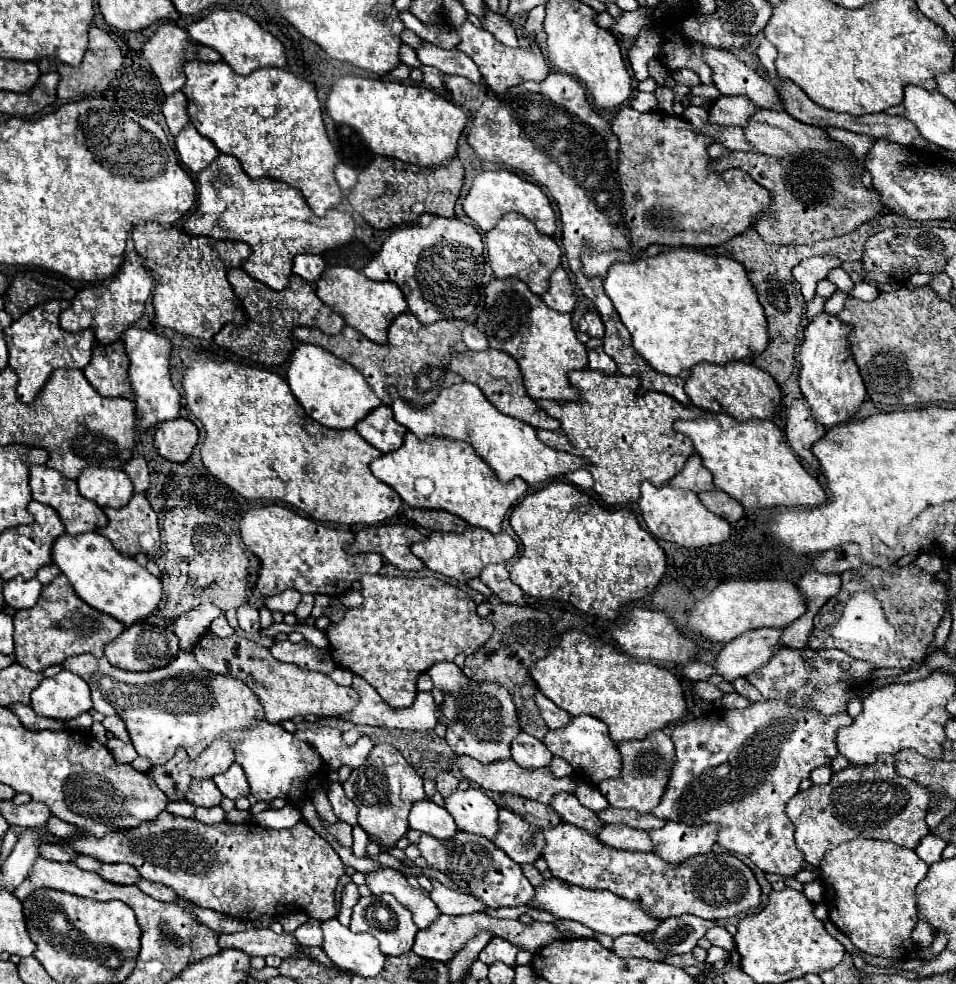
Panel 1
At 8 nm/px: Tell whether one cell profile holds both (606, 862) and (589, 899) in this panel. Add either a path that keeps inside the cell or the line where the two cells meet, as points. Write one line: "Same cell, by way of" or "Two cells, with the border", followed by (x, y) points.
Two cells, with the border (554, 877), (571, 885), (587, 889), (609, 890), (618, 896), (623, 896), (626, 900), (638, 901), (648, 914), (659, 918), (661, 921)

